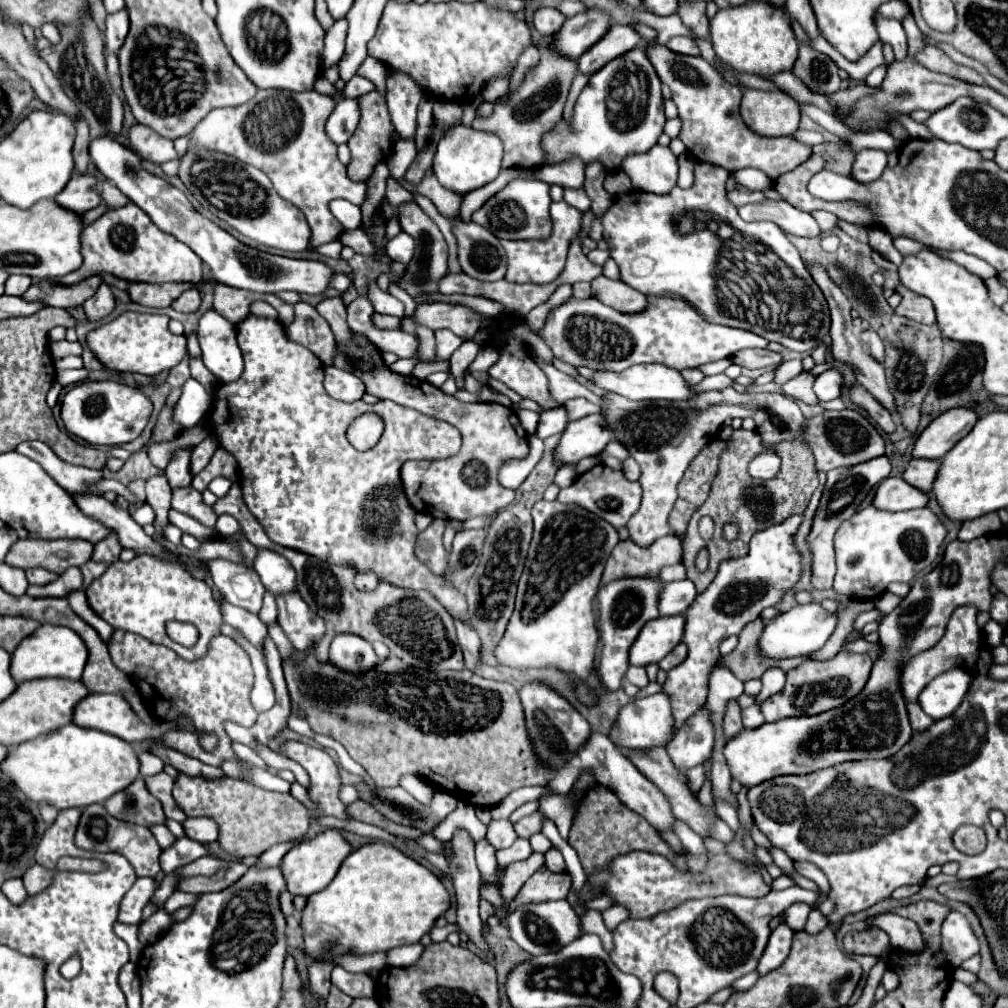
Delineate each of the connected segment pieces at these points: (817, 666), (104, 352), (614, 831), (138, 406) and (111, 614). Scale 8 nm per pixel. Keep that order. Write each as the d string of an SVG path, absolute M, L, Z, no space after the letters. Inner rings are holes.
M838 652L832 660L826 662L814 662L806 660L798 668L790 670L786 676L786 686L782 692L770 696L762 704L762 714L766 722L776 722L788 716L804 716L804 714L820 714L828 712L832 708L842 706L850 698L854 698L866 684L872 670L872 658L868 654L848 654Z
M124 312L110 324L92 330L86 340L92 352L106 368L120 372L138 372L146 376L154 376L174 368L186 354L186 338L174 336L168 330L168 316L158 316L158 314Z
M604 786L594 788L582 802L580 812L574 820L574 826L570 830L570 838L568 842L572 844L572 848L578 852L578 858L584 866L586 874L592 874L600 868L604 868L612 858L616 858L618 854L628 854L632 850L646 850L646 852L658 852L658 854L666 854L666 858L670 858L672 862L678 864L680 870L686 868L686 860L684 858L676 858L674 852L668 848L668 844L658 836L658 832L648 826L648 822L634 814L632 810L628 810L616 796L614 792L610 792Z
M84 380L66 392L62 400L62 420L70 434L94 446L120 446L136 440L148 424L152 402L138 384L116 380Z
M136 556L130 562L114 562L100 578L88 586L86 596L94 612L110 622L112 628L140 634L154 644L164 644L186 660L202 658L208 650L210 638L220 632L222 624L222 614L214 602L210 586L192 578L180 564L154 556ZM170 620L194 624L198 628L198 642L192 648L172 642L166 634L166 622Z

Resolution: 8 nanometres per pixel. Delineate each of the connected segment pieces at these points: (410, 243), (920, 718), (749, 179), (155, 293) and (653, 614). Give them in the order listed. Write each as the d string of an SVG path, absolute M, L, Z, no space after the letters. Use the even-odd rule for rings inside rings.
M400 232L398 236L390 238L388 244L386 244L386 254L394 260L394 262L402 262L402 264L408 264L414 256L414 240L406 234L406 232Z
M910 702L910 704L908 704L908 714L910 714L910 724L914 732L922 732L934 722L934 720L920 708L918 702Z
M744 168L744 170L736 170L734 174L736 184L748 188L748 190L764 190L764 188L772 188L772 180L766 174L760 174L760 170L754 168Z
M129 283L128 292L132 302L142 304L142 306L150 306L150 308L164 308L170 306L184 290L188 288L196 288L196 284L163 283Z
M618 578L616 582L608 582L598 592L600 616L598 628L602 634L602 656L598 664L598 674L606 690L618 690L622 678L630 666L628 650L640 634L642 626L660 616L658 598L660 598L662 582L658 578Z

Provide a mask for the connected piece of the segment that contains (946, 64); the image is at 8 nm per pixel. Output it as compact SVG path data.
M924 48L924 50L920 50L914 58L916 58L916 62L924 64L924 66L926 66L928 70L932 70L932 72L946 74L946 76L964 80L964 82L968 82L968 84L984 84L984 78L982 78L978 72L974 72L972 68L954 64L944 52L940 52L940 50L936 50L936 48Z

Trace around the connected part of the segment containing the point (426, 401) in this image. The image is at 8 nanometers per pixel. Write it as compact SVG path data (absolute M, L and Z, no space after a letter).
M356 334L358 342L370 350L376 364L376 370L370 372L356 372L362 382L366 384L366 392L374 394L382 400L392 400L400 406L414 408L420 414L432 416L436 420L446 420L460 430L462 448L454 458L446 460L410 460L402 466L402 482L410 504L418 512L426 512L434 518L448 518L448 520L470 520L480 514L498 512L514 500L514 490L502 488L496 480L498 470L504 460L508 458L526 458L528 456L528 434L522 428L516 412L512 408L492 404L492 402L478 402L478 404L464 404L454 396L444 394L436 386L418 380L414 376L400 376L394 374L374 344L370 344L364 336Z

